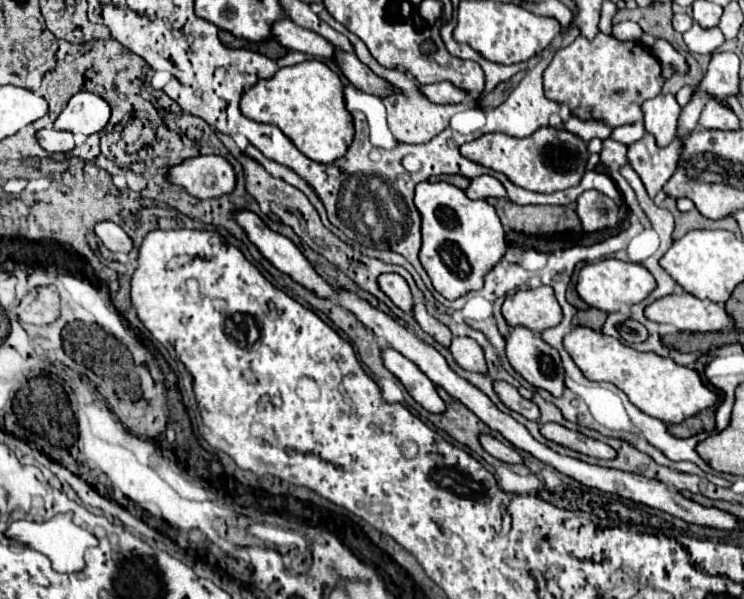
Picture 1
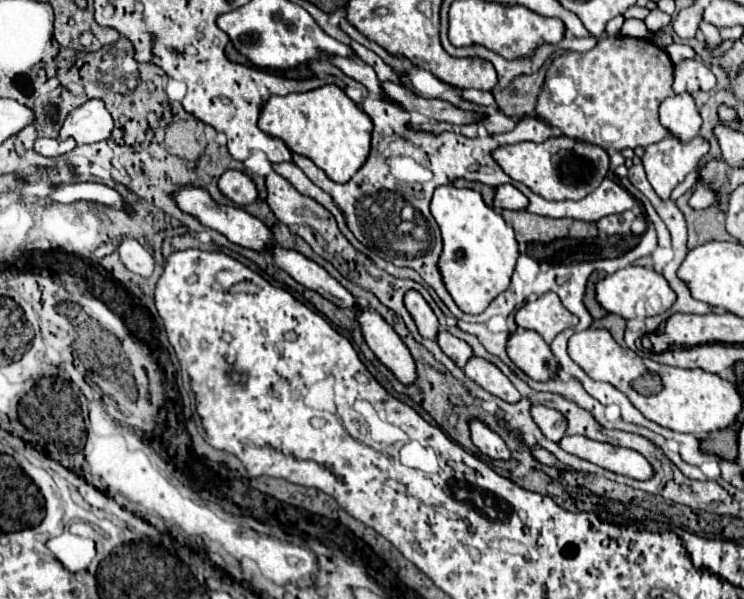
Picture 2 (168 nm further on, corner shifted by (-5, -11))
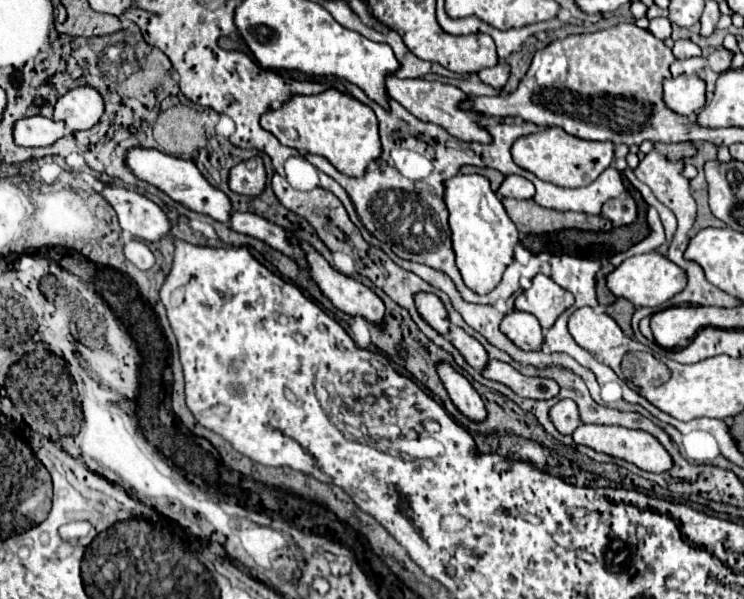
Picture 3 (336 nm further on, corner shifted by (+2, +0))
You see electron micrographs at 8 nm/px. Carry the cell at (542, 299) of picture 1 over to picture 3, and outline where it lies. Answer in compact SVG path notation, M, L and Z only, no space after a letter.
M536 274L532 280L532 286L524 290L516 302L514 308L520 312L534 314L544 330L548 330L556 318L574 304L574 296L560 288L552 278L544 274Z

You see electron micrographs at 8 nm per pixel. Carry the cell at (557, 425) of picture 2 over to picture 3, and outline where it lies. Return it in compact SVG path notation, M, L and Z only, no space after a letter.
M558 400L550 412L548 412L552 424L556 426L556 430L560 434L572 434L578 424L580 424L580 418L578 418L578 412L576 412L576 404L572 400Z

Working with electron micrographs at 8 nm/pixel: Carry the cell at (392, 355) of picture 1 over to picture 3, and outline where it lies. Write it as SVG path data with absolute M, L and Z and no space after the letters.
M310 250L306 256L312 280L338 310L348 316L362 316L378 328L384 328L384 302L368 286L334 270L316 250Z

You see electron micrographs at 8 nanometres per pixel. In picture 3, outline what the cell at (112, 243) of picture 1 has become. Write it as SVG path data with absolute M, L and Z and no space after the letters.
M128 240L124 244L124 254L140 270L148 270L148 268L154 266L154 256L152 256L150 248L140 240Z

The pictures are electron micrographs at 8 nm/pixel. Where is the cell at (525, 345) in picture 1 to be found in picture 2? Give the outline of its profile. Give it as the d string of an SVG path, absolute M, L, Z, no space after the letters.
M517 329L509 335L507 355L521 371L537 381L547 381L555 377L555 371L559 367L549 345L537 331L531 329Z

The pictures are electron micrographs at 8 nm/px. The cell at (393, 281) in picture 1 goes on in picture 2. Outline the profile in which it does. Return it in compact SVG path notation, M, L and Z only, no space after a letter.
M409 291L405 295L405 307L409 309L411 317L415 319L419 333L425 339L437 339L437 333L439 333L437 315L433 313L433 309L429 307L429 303L423 299L419 291Z

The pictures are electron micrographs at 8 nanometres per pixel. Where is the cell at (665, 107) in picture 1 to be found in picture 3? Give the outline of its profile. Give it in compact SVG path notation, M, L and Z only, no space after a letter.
M678 76L664 80L666 106L682 116L692 116L706 104L704 82L698 76Z

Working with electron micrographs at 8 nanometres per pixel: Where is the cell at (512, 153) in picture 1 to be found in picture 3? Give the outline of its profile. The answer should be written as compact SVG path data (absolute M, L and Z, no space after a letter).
M544 128L536 134L520 136L518 140L514 140L510 152L512 152L512 160L520 168L532 172L540 180L562 188L580 188L580 186L588 186L592 180L600 176L604 168L610 166L614 158L614 144L582 140L566 134L562 128Z

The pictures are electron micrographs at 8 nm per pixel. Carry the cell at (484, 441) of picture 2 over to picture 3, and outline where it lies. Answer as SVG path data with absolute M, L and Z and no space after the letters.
M440 364L438 374L440 374L440 378L448 390L450 400L468 420L484 422L488 418L482 398L478 396L478 392L470 386L470 382L462 374L454 372L454 368L448 364Z

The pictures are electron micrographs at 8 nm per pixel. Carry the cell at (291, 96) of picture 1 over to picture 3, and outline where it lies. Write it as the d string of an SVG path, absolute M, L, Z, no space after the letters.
M336 88L310 96L294 94L282 104L282 108L268 110L260 118L260 126L272 132L280 144L296 148L300 154L324 156L338 172L346 176L362 176L366 166L380 156L378 120L372 108Z

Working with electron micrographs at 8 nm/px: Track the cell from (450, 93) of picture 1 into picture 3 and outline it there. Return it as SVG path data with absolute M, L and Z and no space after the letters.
M498 62L494 68L484 68L484 70L480 70L480 72L478 72L478 78L480 78L484 84L500 90L500 88L506 84L506 80L508 80L508 66L506 66L504 62Z

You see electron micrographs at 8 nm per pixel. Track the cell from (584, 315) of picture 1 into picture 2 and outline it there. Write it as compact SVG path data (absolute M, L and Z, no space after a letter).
M607 315L607 317L597 319L597 321L593 323L593 327L603 327L603 329L607 329L607 331L613 335L613 339L615 339L619 345L623 343L625 325L627 325L627 321L625 321L623 317L619 317L619 315Z

